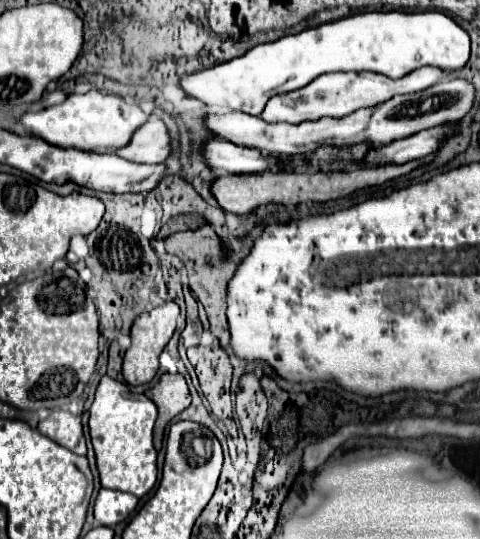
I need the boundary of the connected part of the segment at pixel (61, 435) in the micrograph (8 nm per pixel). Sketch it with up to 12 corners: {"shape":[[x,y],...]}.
{"shape":[[54,410],[38,432],[86,454],[80,416]]}

